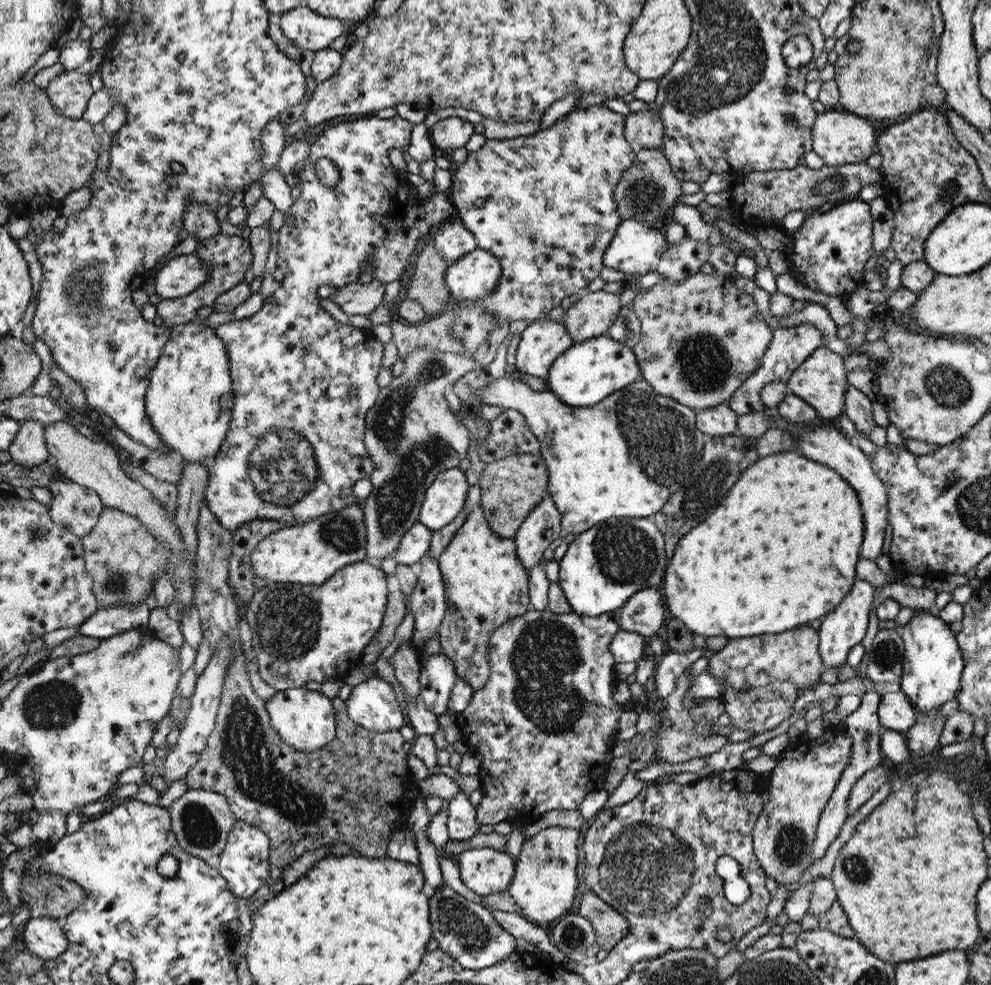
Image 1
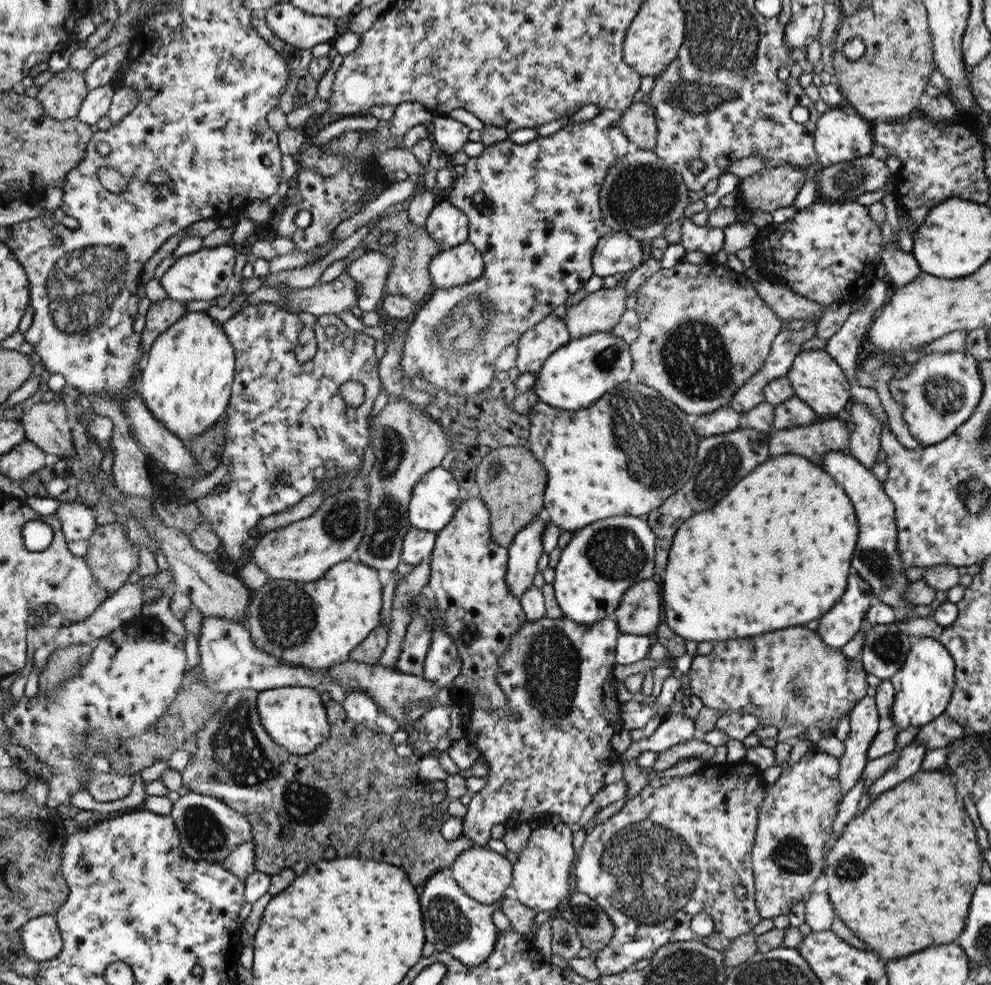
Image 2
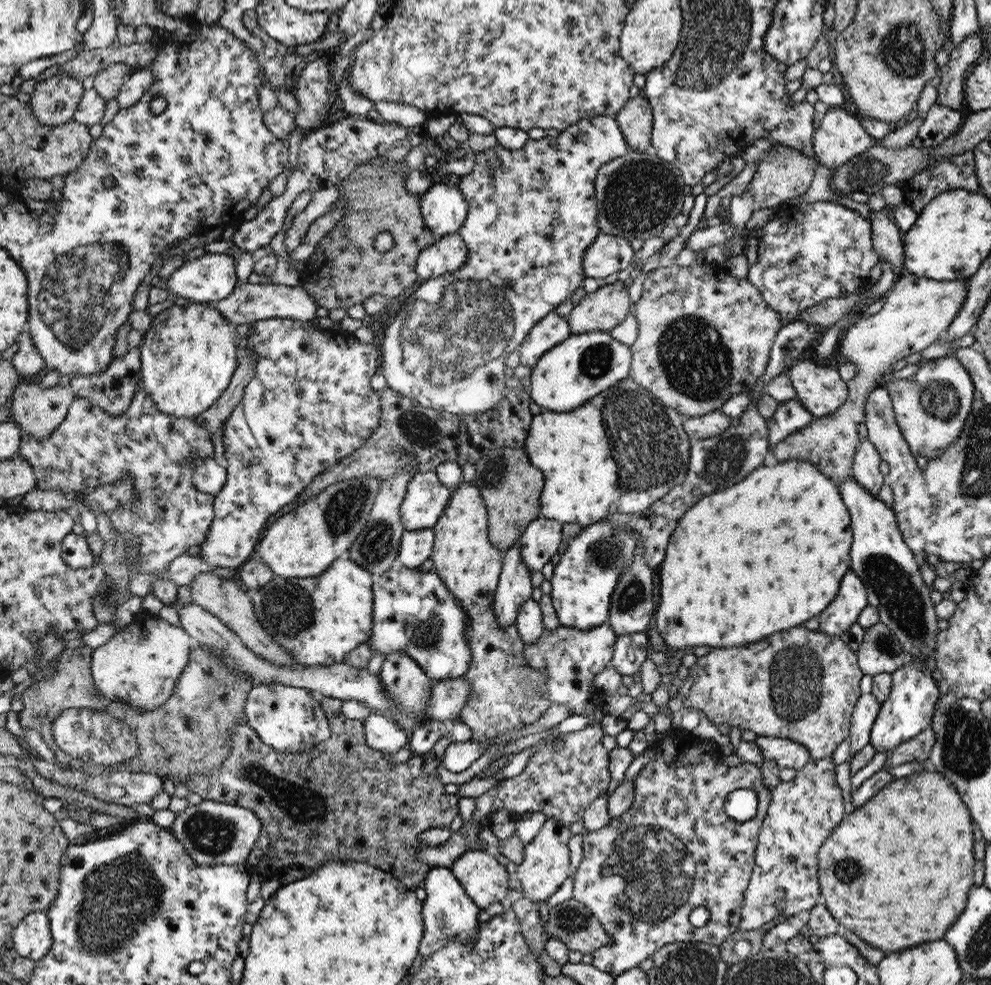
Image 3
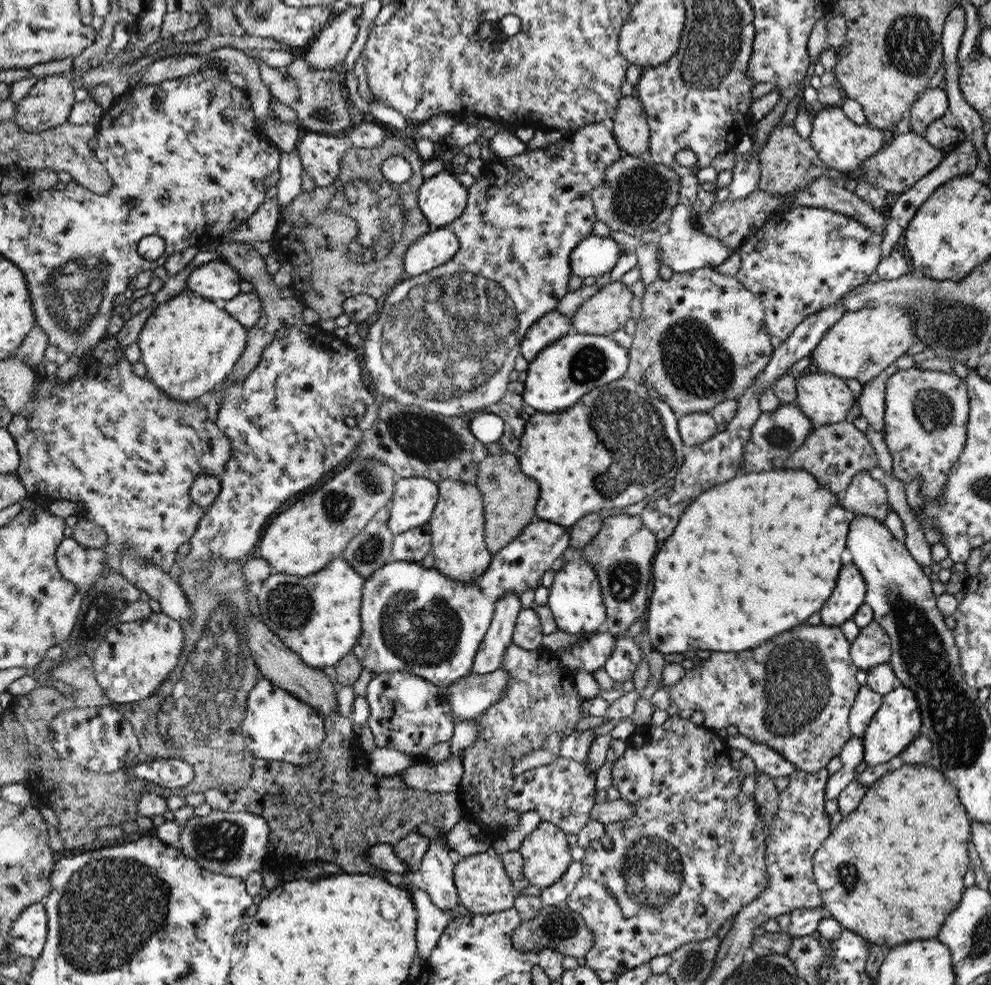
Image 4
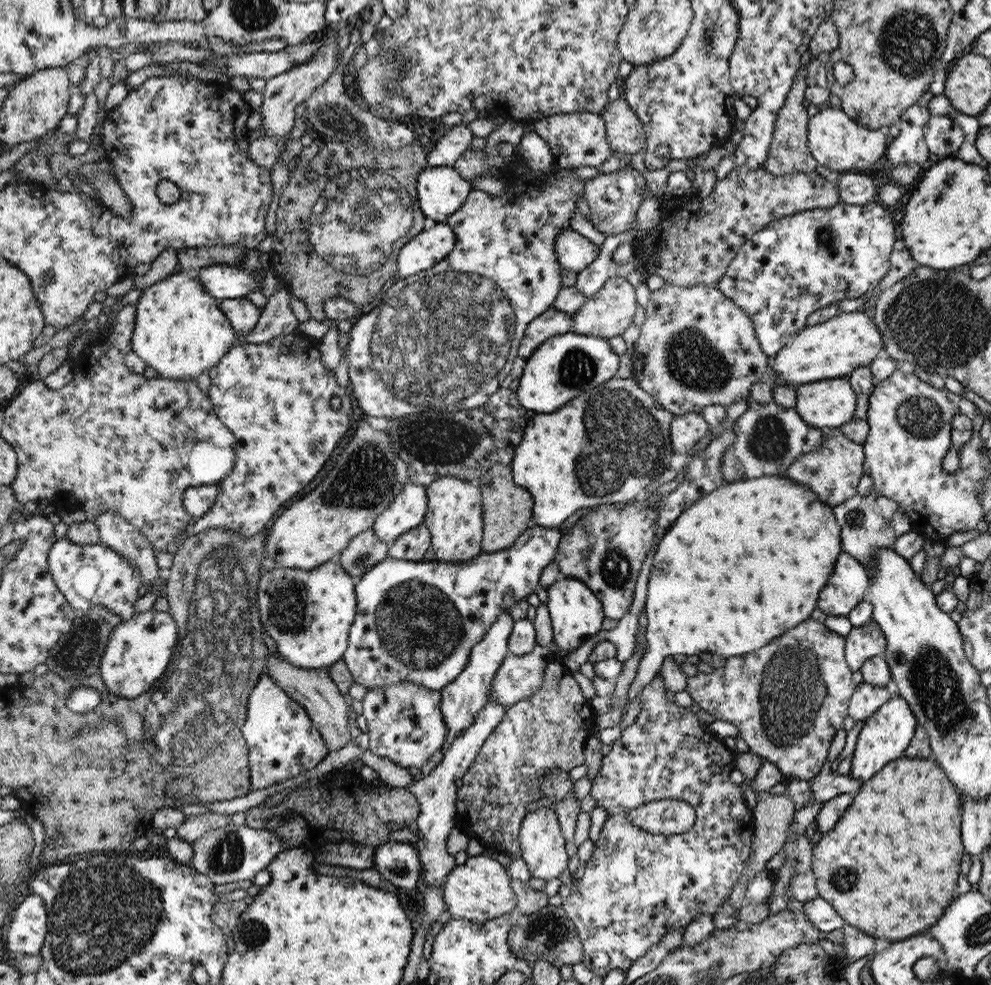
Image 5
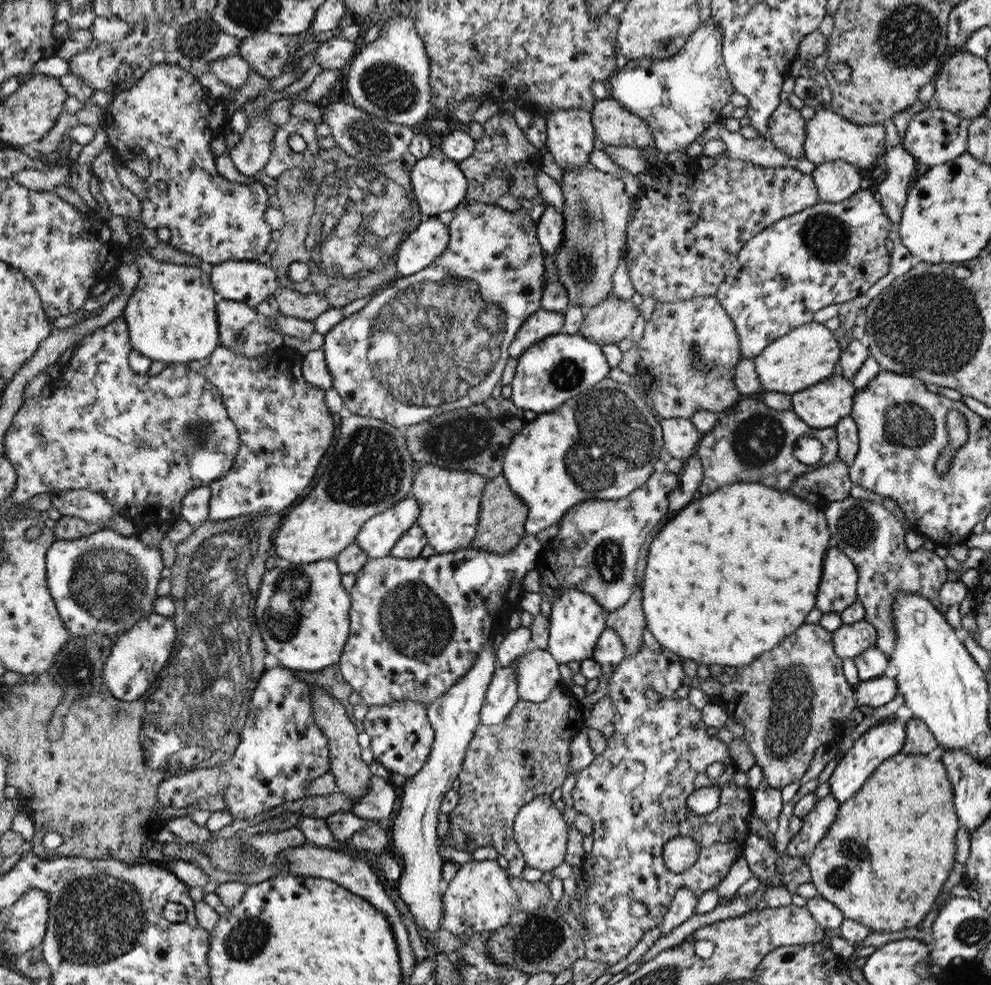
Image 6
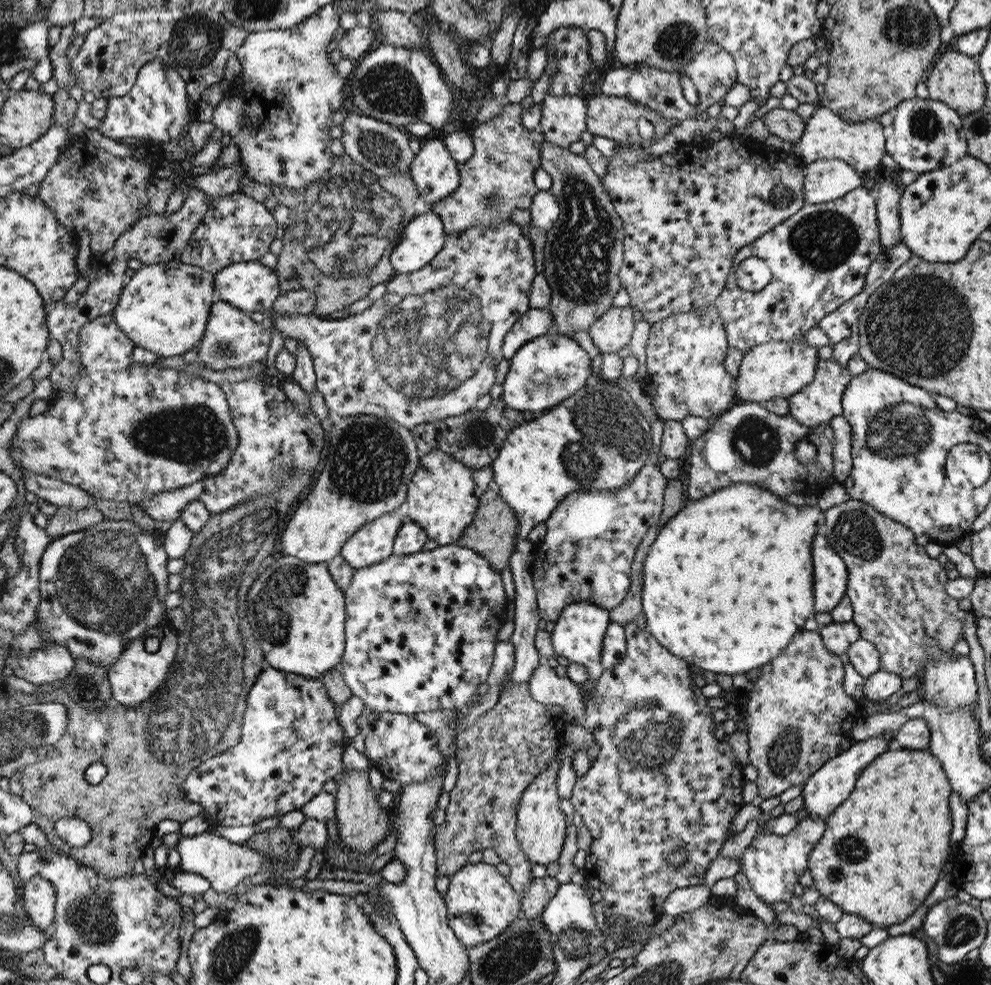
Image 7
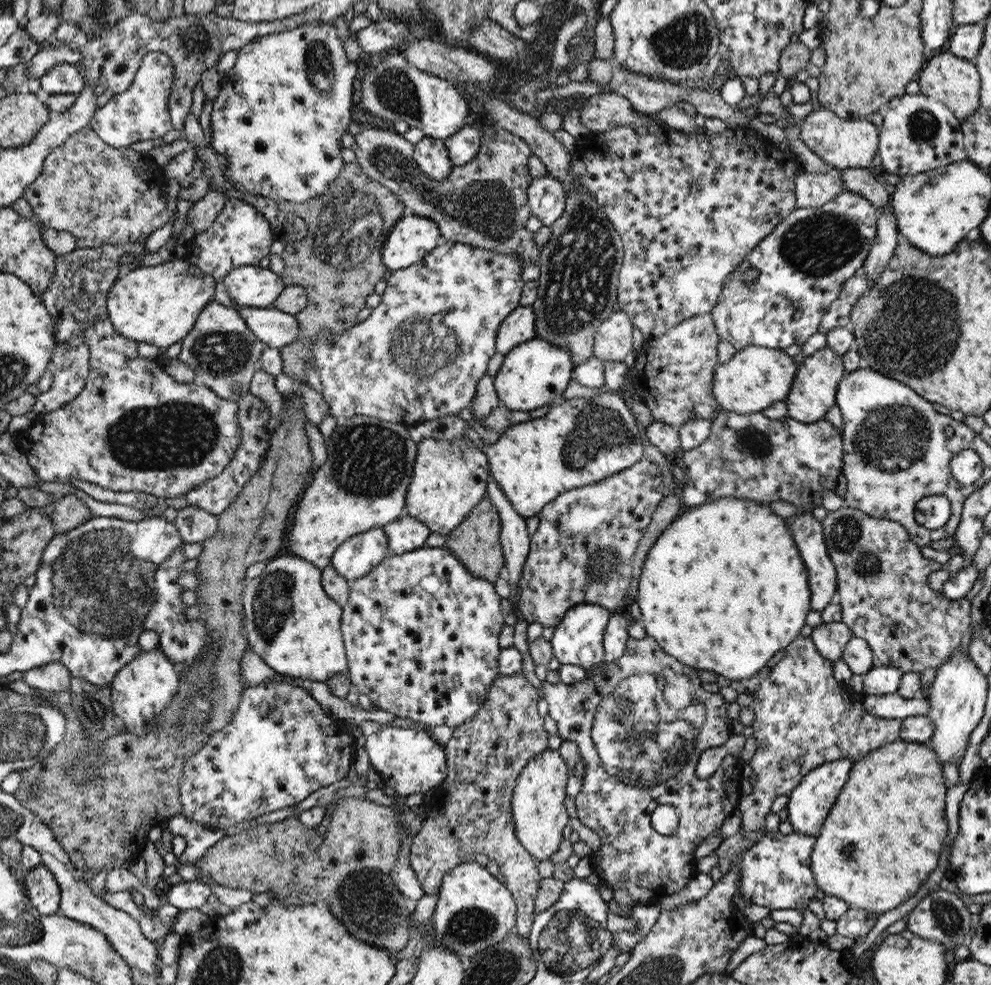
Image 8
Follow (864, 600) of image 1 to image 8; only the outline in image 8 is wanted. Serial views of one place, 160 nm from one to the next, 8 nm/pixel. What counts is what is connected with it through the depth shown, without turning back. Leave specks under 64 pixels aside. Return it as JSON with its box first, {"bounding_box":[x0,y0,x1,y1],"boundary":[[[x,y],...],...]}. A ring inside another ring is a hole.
{"bounding_box":[788,512,838,611],"boundary":[[[806,512],[790,517],[788,526],[792,528],[792,536],[796,536],[796,544],[800,544],[800,552],[804,552],[804,564],[808,564],[808,580],[812,580],[811,608],[814,611],[823,611],[827,604],[835,601],[838,592],[838,570],[831,559],[827,548],[826,537],[823,535],[823,523],[816,520],[812,512]]]}

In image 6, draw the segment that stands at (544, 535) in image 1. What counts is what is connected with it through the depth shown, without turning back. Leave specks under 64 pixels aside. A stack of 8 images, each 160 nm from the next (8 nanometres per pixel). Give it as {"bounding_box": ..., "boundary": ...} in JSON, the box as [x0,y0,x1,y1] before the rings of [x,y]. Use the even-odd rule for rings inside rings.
{"bounding_box":[389,638,499,934],"boundary":[[[495,638],[488,640],[480,656],[476,657],[475,667],[462,676],[456,685],[452,685],[450,691],[426,706],[427,716],[435,731],[434,746],[426,766],[403,784],[400,810],[395,818],[389,821],[392,827],[391,852],[399,858],[403,866],[402,876],[393,885],[412,913],[417,930],[425,934],[439,932],[444,923],[444,887],[441,880],[444,860],[438,853],[440,804],[444,794],[452,789],[454,780],[459,778],[476,727],[482,722],[482,708],[486,702],[487,690],[499,666],[496,651],[493,649],[494,641]]]}

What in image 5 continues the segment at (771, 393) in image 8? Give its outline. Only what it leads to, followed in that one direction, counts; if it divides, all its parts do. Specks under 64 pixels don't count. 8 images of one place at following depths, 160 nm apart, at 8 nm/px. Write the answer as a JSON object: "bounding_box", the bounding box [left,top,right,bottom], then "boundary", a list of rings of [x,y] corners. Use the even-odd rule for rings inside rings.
{"bounding_box":[771,311,883,387],"boundary":[[[862,311],[838,314],[817,325],[803,327],[798,334],[775,354],[771,370],[777,372],[778,385],[796,387],[800,384],[835,379],[851,374],[862,365],[868,365],[883,349],[883,335],[874,318]]]}

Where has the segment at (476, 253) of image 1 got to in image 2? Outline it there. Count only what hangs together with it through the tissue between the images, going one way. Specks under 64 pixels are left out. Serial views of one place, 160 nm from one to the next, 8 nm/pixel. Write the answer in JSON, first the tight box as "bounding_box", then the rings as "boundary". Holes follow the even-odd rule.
{"bounding_box":[430,240,484,288],"boundary":[[[470,240],[444,248],[431,260],[430,272],[434,288],[464,286],[484,274],[482,252]]]}

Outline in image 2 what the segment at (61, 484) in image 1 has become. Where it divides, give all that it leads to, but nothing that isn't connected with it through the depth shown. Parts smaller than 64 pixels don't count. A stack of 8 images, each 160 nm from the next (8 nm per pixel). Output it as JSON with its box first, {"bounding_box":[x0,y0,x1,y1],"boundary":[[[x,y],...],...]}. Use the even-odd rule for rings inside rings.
{"bounding_box":[56,501,96,557],"boundary":[[[74,501],[61,502],[56,516],[62,520],[64,536],[68,536],[68,548],[72,548],[72,554],[85,557],[89,551],[89,538],[96,525],[96,513],[86,507],[84,503]]]}

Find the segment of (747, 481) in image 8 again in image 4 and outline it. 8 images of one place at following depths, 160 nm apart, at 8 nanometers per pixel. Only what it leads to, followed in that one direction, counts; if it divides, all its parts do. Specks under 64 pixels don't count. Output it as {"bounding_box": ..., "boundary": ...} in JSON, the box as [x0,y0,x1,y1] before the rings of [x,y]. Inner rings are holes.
{"bounding_box":[741,403,814,472],"boundary":[[[795,403],[781,404],[773,412],[763,412],[751,428],[750,442],[743,450],[741,472],[768,472],[776,468],[785,468],[785,461],[791,458],[792,452],[799,450],[807,442],[814,424],[807,414]]]}

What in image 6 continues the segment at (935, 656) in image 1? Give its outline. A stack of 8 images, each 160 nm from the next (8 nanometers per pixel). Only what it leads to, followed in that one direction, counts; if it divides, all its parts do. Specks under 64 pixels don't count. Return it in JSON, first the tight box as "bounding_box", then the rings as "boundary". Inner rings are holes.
{"bounding_box":[823,716,905,805],"boundary":[[[897,716],[892,721],[878,722],[878,724],[873,725],[864,733],[856,736],[852,747],[847,750],[848,752],[844,754],[844,757],[839,760],[838,765],[834,768],[823,791],[833,794],[840,805],[854,798],[862,790],[867,779],[870,779],[871,775],[874,774],[876,768],[884,763],[884,760],[891,759],[892,756],[903,752],[905,740],[905,722],[897,719]]]}

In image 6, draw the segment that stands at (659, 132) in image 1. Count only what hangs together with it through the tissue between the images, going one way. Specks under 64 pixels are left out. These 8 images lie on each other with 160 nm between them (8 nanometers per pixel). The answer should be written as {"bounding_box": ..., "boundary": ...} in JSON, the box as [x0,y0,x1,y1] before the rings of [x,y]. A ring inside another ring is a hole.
{"bounding_box":[591,99,654,149],"boundary":[[[596,99],[595,106],[591,110],[591,121],[596,137],[606,146],[628,146],[642,149],[654,144],[653,130],[647,121],[625,109],[617,100]]]}

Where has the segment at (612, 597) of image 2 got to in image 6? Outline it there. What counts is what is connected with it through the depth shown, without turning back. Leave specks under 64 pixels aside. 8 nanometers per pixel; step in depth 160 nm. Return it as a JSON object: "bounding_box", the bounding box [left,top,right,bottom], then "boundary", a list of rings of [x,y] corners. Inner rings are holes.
{"bounding_box":[547,588,606,664],"boundary":[[[567,588],[563,590],[563,594],[554,596],[551,603],[547,650],[559,664],[582,663],[584,660],[593,659],[596,644],[599,643],[602,632],[605,632],[606,624],[602,605],[594,596],[575,588]]]}

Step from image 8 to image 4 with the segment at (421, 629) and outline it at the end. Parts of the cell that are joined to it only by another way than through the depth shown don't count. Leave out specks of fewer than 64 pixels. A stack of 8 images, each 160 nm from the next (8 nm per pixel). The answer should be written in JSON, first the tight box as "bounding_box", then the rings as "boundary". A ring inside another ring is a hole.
{"bounding_box":[354,518,568,688],"boundary":[[[535,518],[524,527],[523,532],[518,535],[510,544],[507,544],[502,550],[493,555],[490,567],[487,568],[483,575],[480,575],[475,584],[469,585],[468,583],[461,584],[460,581],[441,573],[436,568],[425,568],[422,564],[391,560],[386,566],[380,567],[378,571],[374,571],[370,576],[365,577],[368,580],[368,584],[364,584],[364,636],[360,636],[360,644],[356,644],[356,652],[354,655],[358,656],[360,662],[362,662],[363,670],[367,670],[372,674],[378,675],[383,673],[398,673],[398,672],[410,672],[414,676],[420,676],[420,678],[426,681],[431,681],[434,685],[440,686],[440,688],[448,688],[450,685],[455,684],[456,681],[460,681],[464,676],[470,674],[471,668],[475,665],[475,658],[478,655],[479,648],[482,646],[483,640],[487,635],[488,628],[491,627],[491,621],[495,615],[495,603],[499,602],[507,592],[515,592],[516,594],[524,594],[526,590],[532,590],[538,588],[542,576],[546,570],[552,568],[554,560],[560,558],[562,554],[565,554],[566,548],[568,548],[568,532],[566,527],[560,524],[554,524],[552,521],[542,520]]]}

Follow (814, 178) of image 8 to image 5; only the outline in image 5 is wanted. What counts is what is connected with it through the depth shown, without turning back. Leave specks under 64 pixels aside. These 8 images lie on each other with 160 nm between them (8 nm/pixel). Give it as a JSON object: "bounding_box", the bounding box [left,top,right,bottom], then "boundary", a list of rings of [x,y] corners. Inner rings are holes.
{"bounding_box":[837,172,878,206],"boundary":[[[845,172],[838,178],[837,190],[843,204],[864,206],[878,202],[876,186],[868,174]]]}

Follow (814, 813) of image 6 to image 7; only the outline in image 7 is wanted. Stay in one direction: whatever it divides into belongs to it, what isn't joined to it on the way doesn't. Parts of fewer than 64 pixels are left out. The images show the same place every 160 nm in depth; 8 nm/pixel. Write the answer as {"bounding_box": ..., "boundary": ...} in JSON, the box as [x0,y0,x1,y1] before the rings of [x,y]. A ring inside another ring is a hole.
{"bounding_box":[728,803,827,905],"boundary":[[[745,803],[740,808],[740,816],[736,816],[736,820],[732,820],[732,828],[728,829],[728,835],[742,832],[749,820],[758,821],[758,834],[752,839],[743,856],[743,871],[747,876],[747,882],[762,902],[768,905],[778,902],[789,903],[793,896],[792,890],[799,883],[804,870],[809,866],[811,852],[823,838],[827,824],[825,820],[806,815],[785,835],[772,834],[763,832],[766,829],[766,821],[762,815],[760,806]]]}

